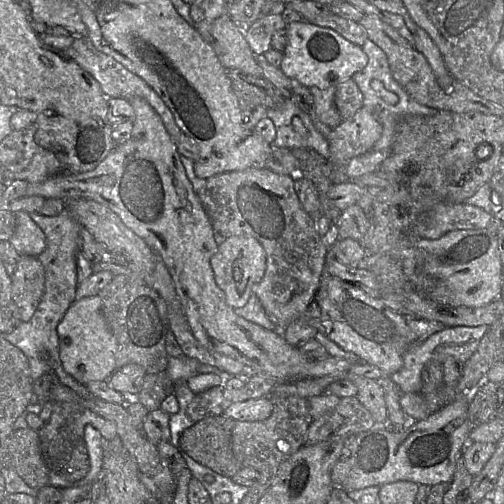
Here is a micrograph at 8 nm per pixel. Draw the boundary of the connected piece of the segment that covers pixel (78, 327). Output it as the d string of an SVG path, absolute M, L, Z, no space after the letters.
M100 295L76 299L58 325L59 356L64 371L82 385L107 381L117 370L118 341L102 312Z

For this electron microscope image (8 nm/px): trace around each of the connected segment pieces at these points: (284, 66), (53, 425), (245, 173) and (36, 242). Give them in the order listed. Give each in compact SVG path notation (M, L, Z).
M300 21L287 25L286 31L288 43L280 64L281 71L307 88L316 86L323 90L336 87L339 83L350 80L368 62L362 47L346 40L330 28Z
M71 402L55 403L50 423L38 431L41 453L50 472L50 486L67 489L71 487L72 483L82 480L89 473L91 459L85 441L85 429L88 425L99 430L105 442L119 437L114 422L103 418L90 409Z
M249 168L210 177L198 193L215 233L224 238L251 236L263 246L267 261L266 272L261 282L253 288L253 295L259 299L268 318L282 333L309 308L322 279L326 277L329 252L317 231L316 218L309 215L299 201L295 191L295 177L277 174L268 168Z
M18 211L14 216L15 231L9 243L21 256L40 256L47 248L45 234L28 213Z

